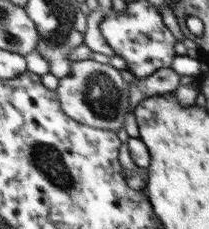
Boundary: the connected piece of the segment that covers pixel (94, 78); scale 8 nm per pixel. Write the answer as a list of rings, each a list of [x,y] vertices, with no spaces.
[[[93,58],[73,62],[70,73],[59,79],[57,99],[61,109],[71,119],[95,127],[111,130],[117,133],[124,126],[127,113],[132,109],[128,94],[128,85],[123,81],[121,72],[110,64],[104,64]]]

